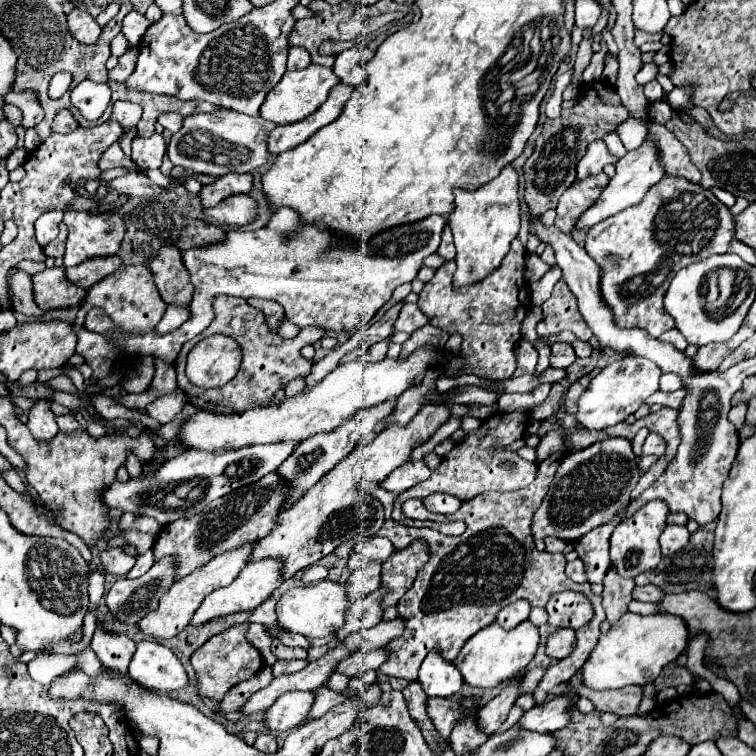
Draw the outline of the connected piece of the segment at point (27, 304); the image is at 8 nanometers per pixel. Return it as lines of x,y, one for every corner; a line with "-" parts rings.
18,270
12,276
12,294
14,294
14,308
16,308
16,312
22,312
22,314
32,316
32,318
40,318
42,316
42,310
34,302
32,278
26,272

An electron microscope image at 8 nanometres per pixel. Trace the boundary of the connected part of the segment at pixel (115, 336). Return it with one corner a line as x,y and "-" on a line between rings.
280,208
272,220
254,232
242,232
242,230
226,230
222,242
206,244
200,248
190,248
182,250
182,264
190,272
190,282
196,292
196,300
192,300
192,320
184,322
176,332
170,334
156,334
156,332
146,332
146,334
126,334
120,332
118,326
112,322
112,318
102,310
102,308
92,308
86,314
84,326
92,332
98,332
114,342
114,346
126,354
126,356
154,356
164,360
166,364
174,364
178,352
182,346
198,336
204,328
210,326
214,320
214,310
212,310
212,300
220,294
226,296
240,296
240,298
266,298
266,300
276,300
284,310
286,318
296,324
298,328
306,326
316,326
322,330
352,330
362,322
370,322
372,316
392,298
392,292
404,284
412,282
422,268
422,260
430,254
434,254
440,246
440,236
444,232
444,226
448,220
444,216
428,216
416,224
404,224
390,228
388,232
376,234
370,242
366,244
356,244
356,240
332,236
330,232
320,232
312,224
302,224
300,218
290,210
290,208

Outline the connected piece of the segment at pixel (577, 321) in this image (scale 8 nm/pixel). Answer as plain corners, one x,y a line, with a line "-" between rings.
564,280
556,282
552,296
542,304
542,310
544,310
544,318
536,326
540,336
552,336
562,330
570,330
570,332
574,332
574,336
578,340
592,338
592,330
580,316
576,296
572,296
572,292
568,292
568,286
564,284

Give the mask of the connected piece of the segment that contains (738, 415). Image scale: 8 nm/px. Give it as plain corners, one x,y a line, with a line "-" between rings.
740,402
740,404
736,404
732,410
730,410
730,422
740,430
742,428
742,424
744,424
744,418
746,418
746,410
748,410
748,406
746,406
746,402

